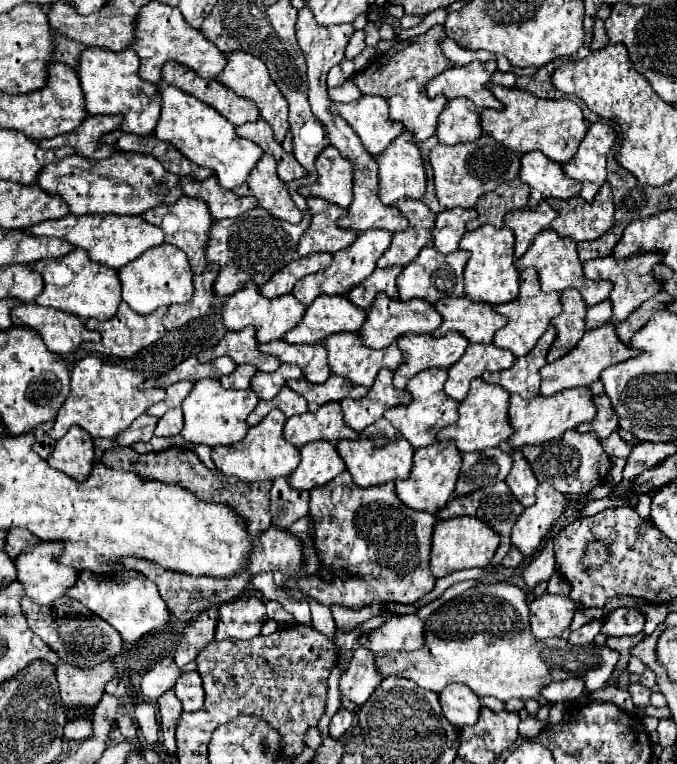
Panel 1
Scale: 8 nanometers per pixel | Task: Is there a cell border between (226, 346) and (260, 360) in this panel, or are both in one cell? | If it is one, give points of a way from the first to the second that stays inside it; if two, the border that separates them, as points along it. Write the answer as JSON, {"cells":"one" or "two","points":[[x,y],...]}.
{"cells":"one","points":[[243,348]]}

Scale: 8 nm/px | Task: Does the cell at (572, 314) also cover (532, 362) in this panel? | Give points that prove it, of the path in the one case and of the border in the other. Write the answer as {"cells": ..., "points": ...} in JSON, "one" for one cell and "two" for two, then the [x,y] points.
{"cells":"two","points":[[548,362],[547,355],[549,349],[551,348],[551,345],[553,344],[553,341],[555,340],[555,337],[558,333],[557,328],[552,324]]}

